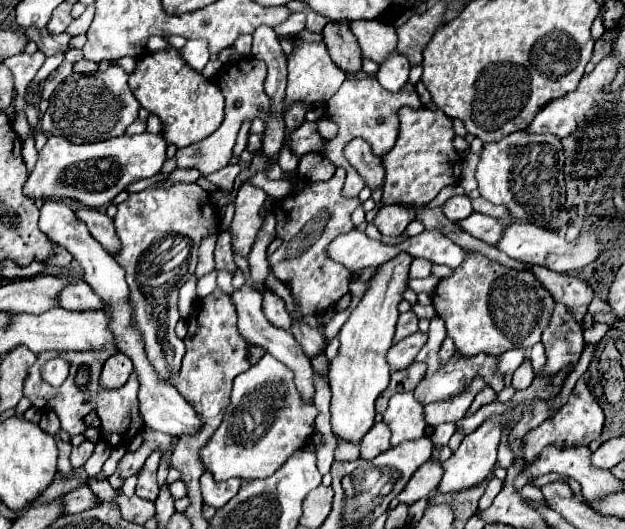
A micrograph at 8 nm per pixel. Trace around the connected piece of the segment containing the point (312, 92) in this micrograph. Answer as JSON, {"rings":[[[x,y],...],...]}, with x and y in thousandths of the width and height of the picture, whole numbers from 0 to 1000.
{"rings":[[[517,76],[472,83],[469,98],[459,106],[459,132],[462,132],[462,144],[459,144],[459,170],[456,170],[450,216],[456,216],[475,193],[485,193],[491,200],[507,197],[507,189],[523,193],[542,170],[542,163],[552,151],[552,140],[542,136],[542,129],[533,121]]]}

